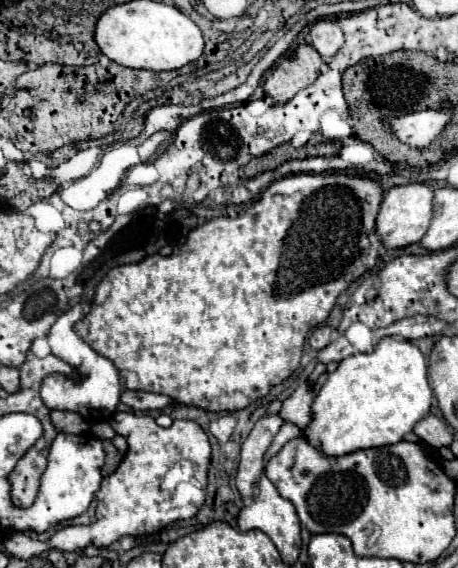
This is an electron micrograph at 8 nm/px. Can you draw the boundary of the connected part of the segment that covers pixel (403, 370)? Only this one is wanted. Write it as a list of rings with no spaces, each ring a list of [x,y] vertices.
[[[385,336],[375,346],[371,354],[353,354],[339,362],[337,370],[329,374],[327,382],[317,392],[313,402],[313,420],[309,428],[303,432],[309,442],[321,446],[321,450],[329,456],[341,456],[355,450],[377,448],[387,444],[397,444],[405,434],[413,430],[413,426],[431,412],[433,390],[427,378],[427,360],[423,352],[411,342],[403,338]]]

